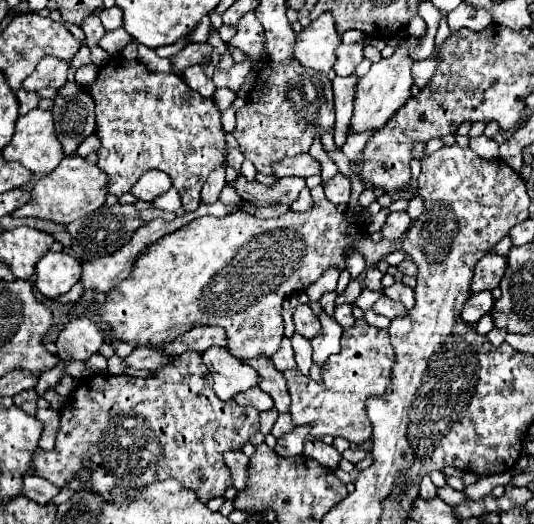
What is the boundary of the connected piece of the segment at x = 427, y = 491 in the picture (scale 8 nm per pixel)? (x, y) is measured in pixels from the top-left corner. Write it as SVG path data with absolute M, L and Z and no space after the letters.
M425 476L423 478L423 482L421 482L421 494L419 494L423 500L433 500L433 498L437 498L437 486L431 482L431 478L429 476Z

